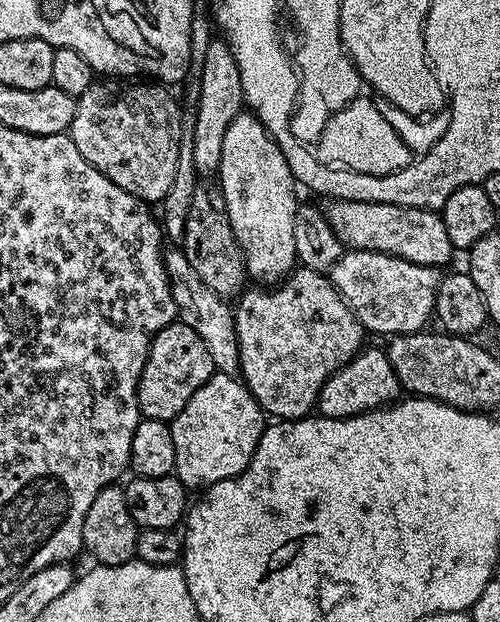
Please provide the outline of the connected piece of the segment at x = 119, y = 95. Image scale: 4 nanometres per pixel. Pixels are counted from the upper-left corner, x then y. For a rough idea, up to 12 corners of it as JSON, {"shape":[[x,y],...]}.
{"shape":[[98,79],[67,133],[142,202],[175,181],[183,115],[157,82]]}

